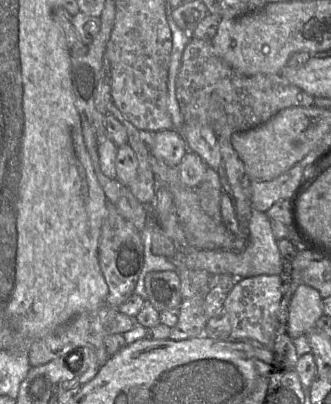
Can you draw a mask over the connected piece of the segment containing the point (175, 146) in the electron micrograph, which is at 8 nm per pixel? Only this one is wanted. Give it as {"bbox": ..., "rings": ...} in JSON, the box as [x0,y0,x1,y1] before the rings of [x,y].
{"bbox":[149,128,187,166],"rings":[[[175,128],[162,130],[149,136],[149,154],[169,166],[177,166],[187,151],[185,139]]]}

